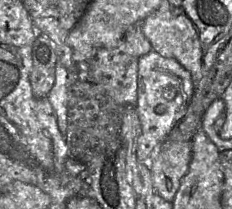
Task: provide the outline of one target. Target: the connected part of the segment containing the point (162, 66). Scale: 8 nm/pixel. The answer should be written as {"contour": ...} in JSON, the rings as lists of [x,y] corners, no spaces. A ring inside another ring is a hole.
{"contour":[[[151,50],[149,53],[139,58],[137,76],[137,114],[141,124],[141,134],[137,141],[136,156],[140,162],[148,163],[157,146],[167,139],[172,128],[187,112],[193,94],[194,85],[191,74],[178,61],[173,58],[163,57],[154,50]],[[169,86],[177,89],[177,94],[172,100],[167,100],[163,95],[164,89]]]}

